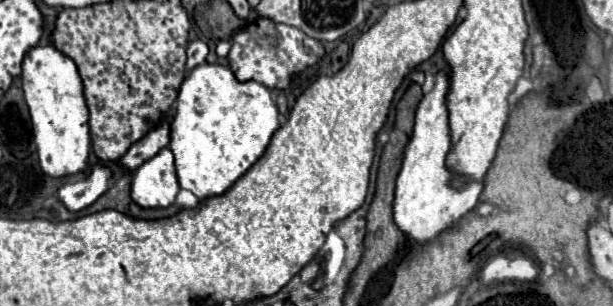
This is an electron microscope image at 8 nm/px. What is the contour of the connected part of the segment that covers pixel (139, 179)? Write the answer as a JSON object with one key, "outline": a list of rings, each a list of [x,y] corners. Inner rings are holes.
{"outline":[[[161,149],[153,159],[145,161],[131,181],[131,199],[143,209],[165,209],[179,193],[173,153]]]}

